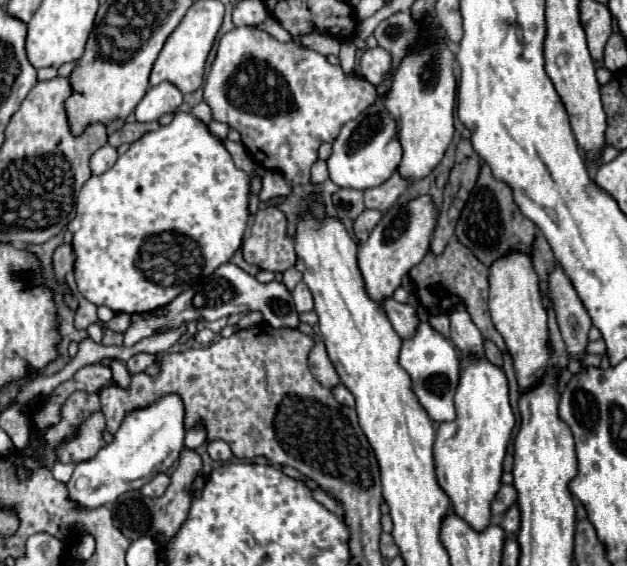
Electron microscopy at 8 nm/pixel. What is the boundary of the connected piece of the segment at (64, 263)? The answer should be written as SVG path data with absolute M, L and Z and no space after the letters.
M64 244L60 248L56 248L54 252L54 272L58 276L60 282L64 282L64 274L68 270L74 268L74 252L72 252L72 246Z

